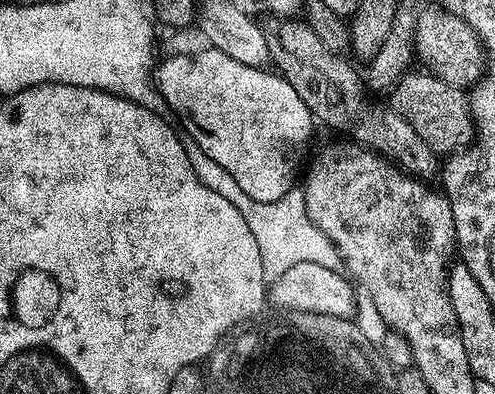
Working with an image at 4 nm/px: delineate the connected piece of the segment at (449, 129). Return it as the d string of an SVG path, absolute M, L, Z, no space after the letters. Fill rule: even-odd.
M408 71L395 83L389 94L391 108L407 120L417 136L436 153L449 154L468 145L474 139L474 122L466 93L430 72L420 71Z

